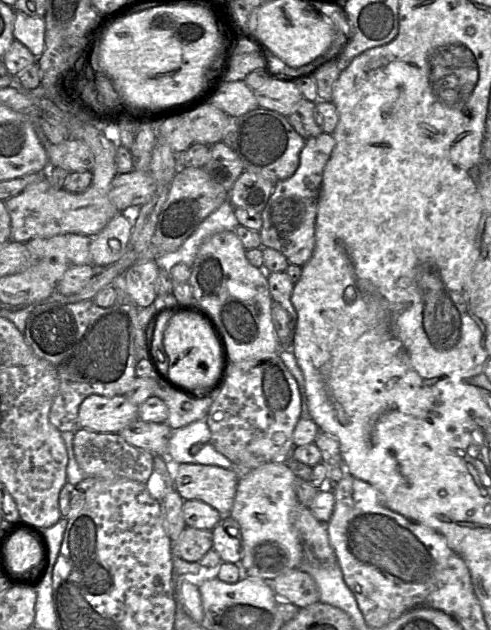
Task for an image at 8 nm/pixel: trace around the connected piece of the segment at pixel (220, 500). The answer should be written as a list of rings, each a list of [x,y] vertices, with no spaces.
[[[180,463],[174,466],[174,487],[184,500],[200,500],[207,503],[222,515],[232,509],[239,476],[234,469],[224,469],[216,465]]]

